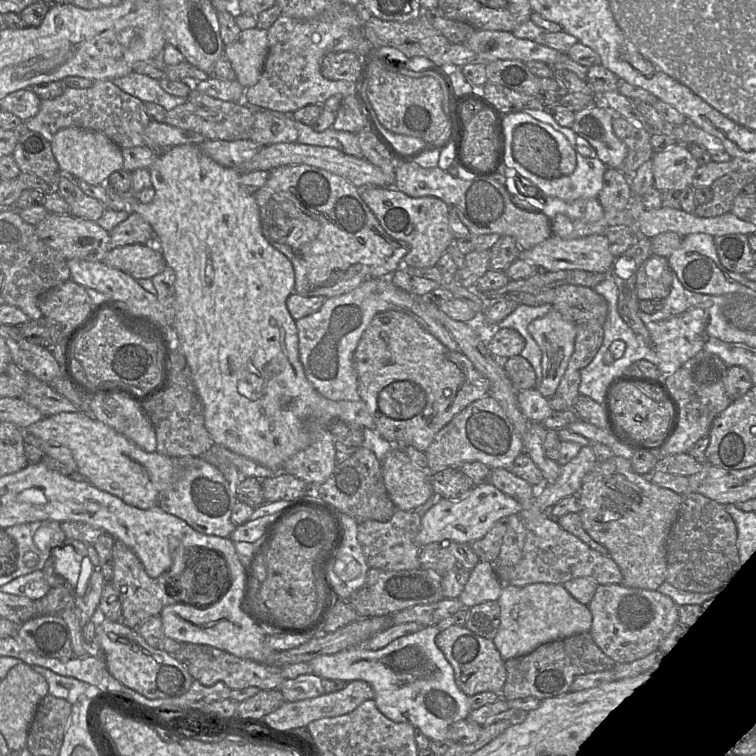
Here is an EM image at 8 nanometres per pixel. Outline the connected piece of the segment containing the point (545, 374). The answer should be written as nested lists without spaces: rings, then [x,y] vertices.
[[[552,310],[533,320],[528,331],[542,351],[542,380],[534,388],[550,398],[556,393],[574,352],[576,323]]]

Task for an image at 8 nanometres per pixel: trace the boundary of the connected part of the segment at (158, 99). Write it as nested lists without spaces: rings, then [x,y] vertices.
[[[131,72],[130,74],[111,79],[124,92],[145,102],[153,102],[163,106],[167,111],[183,104],[185,97],[177,97],[167,93],[159,84],[159,80],[144,74]]]

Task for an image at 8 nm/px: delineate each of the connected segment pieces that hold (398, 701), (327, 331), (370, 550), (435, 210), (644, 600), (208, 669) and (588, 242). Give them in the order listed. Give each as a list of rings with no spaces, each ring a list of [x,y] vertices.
[[[451,617],[437,625],[426,626],[418,632],[399,637],[379,650],[351,647],[335,654],[315,657],[308,663],[313,674],[322,679],[367,682],[374,690],[374,701],[378,710],[385,717],[397,723],[409,723],[431,741],[441,741],[451,746],[453,742],[448,738],[449,726],[457,721],[467,719],[471,710],[469,697],[459,689],[455,682],[453,667],[435,644],[436,636],[450,625]]]
[[[376,278],[348,293],[327,298],[317,312],[296,320],[299,358],[313,387],[331,400],[360,400],[353,361],[354,351],[371,320],[383,311],[394,310],[411,316],[449,350],[459,351],[459,346],[450,333],[423,309],[418,297],[421,296],[414,296],[400,289],[389,278]]]
[[[396,509],[388,521],[365,520],[358,525],[357,538],[369,568],[383,570],[411,570],[420,568],[416,536],[421,526],[417,511]]]
[[[395,187],[359,189],[361,198],[371,209],[384,231],[394,240],[409,246],[409,252],[402,259],[402,265],[414,268],[434,267],[454,243],[449,225],[449,207],[442,200],[431,196],[413,198]]]
[[[622,584],[598,585],[588,608],[592,614],[591,637],[601,651],[615,663],[629,663],[660,648],[678,622],[678,606],[670,597],[658,590],[630,588]]]
[[[182,643],[181,648],[174,653],[174,657],[185,666],[194,680],[207,687],[223,682],[231,690],[251,686],[260,690],[274,690],[285,680],[281,667],[242,659],[209,645]]]
[[[595,234],[578,239],[563,239],[551,235],[547,240],[530,250],[522,250],[519,259],[536,265],[541,271],[557,272],[563,270],[580,270],[593,273],[607,273],[614,260],[605,234]]]

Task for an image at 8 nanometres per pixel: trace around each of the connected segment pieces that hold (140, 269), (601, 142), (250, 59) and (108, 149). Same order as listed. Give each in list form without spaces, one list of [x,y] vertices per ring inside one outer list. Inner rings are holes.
[[[146,244],[116,247],[107,252],[102,262],[136,280],[152,279],[162,273],[167,266],[162,253]]]
[[[597,99],[596,106],[575,112],[572,130],[593,146],[597,157],[608,168],[620,170],[627,147],[614,133],[612,121],[608,108]]]
[[[259,28],[243,30],[234,42],[224,45],[224,55],[244,88],[259,81],[267,54],[267,31]]]
[[[68,127],[59,130],[52,142],[52,152],[60,170],[91,185],[105,184],[109,176],[124,167],[122,149],[99,131]]]

